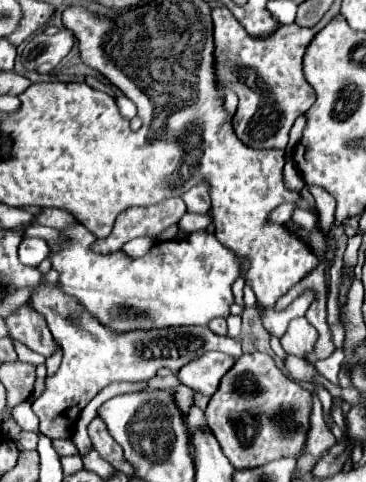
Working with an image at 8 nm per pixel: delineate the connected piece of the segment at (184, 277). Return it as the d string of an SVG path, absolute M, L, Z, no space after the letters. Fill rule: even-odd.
M77 224L67 230L65 234L65 246L61 252L51 252L53 270L61 272L59 284L69 294L79 298L79 302L101 320L101 324L109 326L115 332L127 332L137 328L167 328L167 326L207 326L209 320L223 316L229 316L229 308L235 302L231 284L239 276L239 260L237 256L221 246L221 242L215 238L209 230L193 232L187 240L167 240L161 244L155 244L145 256L141 258L129 258L121 250L113 254L95 254L89 250L89 230L85 226Z

